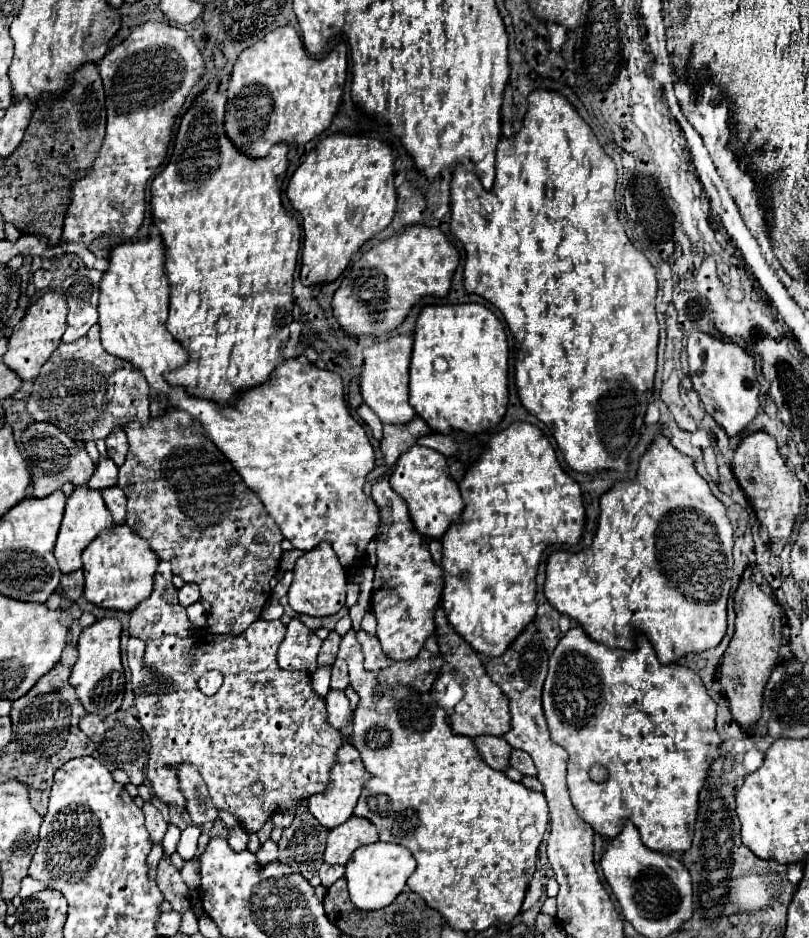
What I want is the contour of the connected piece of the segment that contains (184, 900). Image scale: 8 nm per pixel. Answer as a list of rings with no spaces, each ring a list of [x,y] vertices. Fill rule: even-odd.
[[[163,855],[163,859],[159,861],[157,867],[157,885],[163,893],[163,897],[173,905],[175,911],[185,913],[191,905],[189,905],[189,891],[187,885],[181,879],[179,869],[171,863],[169,855]]]

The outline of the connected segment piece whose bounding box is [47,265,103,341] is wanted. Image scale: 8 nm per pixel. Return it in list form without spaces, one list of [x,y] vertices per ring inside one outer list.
[[[79,265],[77,269],[73,269],[73,273],[63,273],[63,277],[55,277],[55,281],[47,287],[47,291],[61,293],[69,307],[67,331],[63,335],[63,341],[75,341],[83,337],[87,329],[97,323],[97,297],[101,277],[101,271]]]

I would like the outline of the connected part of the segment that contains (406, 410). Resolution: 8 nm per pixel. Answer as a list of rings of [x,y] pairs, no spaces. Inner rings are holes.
[[[391,333],[387,339],[375,341],[363,351],[361,367],[361,395],[371,411],[381,419],[381,423],[407,423],[413,419],[415,409],[409,405],[407,385],[409,385],[409,359],[411,359],[413,339],[403,333]]]

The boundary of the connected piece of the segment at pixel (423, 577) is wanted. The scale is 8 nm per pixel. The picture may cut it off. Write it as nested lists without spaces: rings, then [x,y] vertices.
[[[385,475],[375,479],[371,495],[381,513],[371,609],[377,617],[377,637],[385,655],[395,661],[403,661],[417,657],[421,645],[435,629],[433,609],[441,597],[443,571],[433,563],[427,543],[423,543],[419,533],[413,529],[405,501],[397,497]]]

